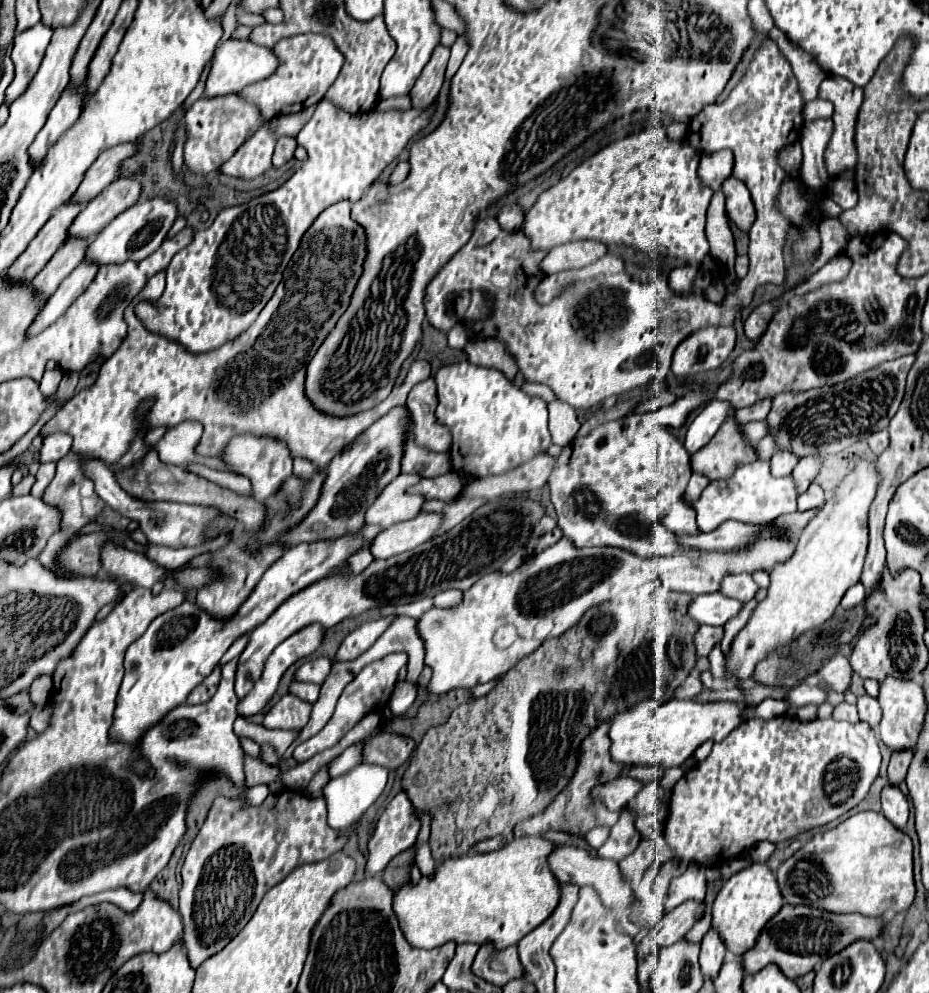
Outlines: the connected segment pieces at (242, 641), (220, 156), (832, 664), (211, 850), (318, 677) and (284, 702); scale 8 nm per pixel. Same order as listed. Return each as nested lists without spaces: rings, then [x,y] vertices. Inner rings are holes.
[[[242,635],[242,637],[236,639],[236,641],[234,641],[234,643],[226,651],[226,655],[222,657],[222,661],[220,661],[220,665],[224,665],[224,663],[228,663],[230,659],[234,659],[234,657],[238,657],[238,655],[241,655],[247,643],[248,643],[248,635]]]
[[[238,95],[226,97],[202,97],[198,99],[184,115],[186,125],[186,143],[184,143],[184,161],[192,173],[208,175],[218,171],[220,165],[230,159],[236,149],[262,125],[260,111],[252,105],[242,101]]]
[[[834,655],[826,665],[818,669],[818,677],[834,691],[844,693],[850,687],[850,677],[852,677],[852,667],[846,657]]]
[[[282,791],[280,795],[270,793],[266,801],[258,807],[246,805],[246,799],[226,799],[216,797],[202,829],[198,831],[196,839],[192,841],[192,847],[186,855],[186,861],[182,865],[182,891],[180,891],[180,917],[184,925],[184,947],[186,955],[190,959],[190,965],[196,969],[204,959],[218,953],[222,947],[226,947],[250,921],[254,915],[260,899],[266,895],[268,889],[272,889],[276,883],[280,883],[292,869],[314,863],[330,857],[332,853],[340,851],[348,843],[348,835],[344,831],[336,831],[326,823],[324,817],[324,799],[312,799],[294,791]],[[278,829],[284,829],[282,841],[276,843],[274,833]]]
[[[328,657],[310,659],[296,671],[296,679],[310,681],[310,683],[324,683],[324,679],[330,673],[330,667],[332,667],[332,659]]]
[[[288,693],[280,697],[278,703],[264,715],[264,721],[268,721],[268,729],[288,729],[288,731],[300,731],[312,713],[312,703],[302,701],[300,697]]]

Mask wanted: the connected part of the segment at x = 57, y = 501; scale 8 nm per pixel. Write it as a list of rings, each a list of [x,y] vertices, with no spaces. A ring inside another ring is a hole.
[[[68,453],[66,457],[62,457],[56,463],[56,477],[52,479],[50,487],[46,487],[46,491],[44,491],[44,501],[50,503],[50,505],[56,505],[62,511],[62,531],[58,535],[50,537],[50,543],[46,545],[46,551],[42,551],[42,555],[40,555],[40,563],[44,567],[48,567],[50,571],[58,573],[58,575],[60,575],[60,571],[58,571],[56,563],[52,561],[54,555],[58,553],[58,547],[62,547],[62,543],[68,543],[68,539],[72,539],[74,535],[78,535],[80,527],[84,523],[92,521],[96,517],[96,513],[100,513],[100,509],[102,509],[102,499],[96,495],[94,483],[82,473],[80,459],[82,457],[76,455],[76,453]]]

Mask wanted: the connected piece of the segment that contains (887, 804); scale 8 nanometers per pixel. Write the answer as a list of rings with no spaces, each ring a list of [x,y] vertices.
[[[892,783],[884,785],[884,789],[882,789],[882,813],[898,829],[904,829],[904,825],[908,821],[908,799],[900,791],[898,785],[892,785]]]

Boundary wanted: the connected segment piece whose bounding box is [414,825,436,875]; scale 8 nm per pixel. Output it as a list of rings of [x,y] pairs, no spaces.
[[[422,825],[420,833],[418,833],[418,839],[416,839],[416,845],[414,845],[414,847],[416,847],[416,865],[420,867],[422,875],[432,873],[432,871],[434,871],[434,865],[436,865],[436,861],[434,861],[432,855],[430,855],[428,839],[430,839],[430,827]]]

